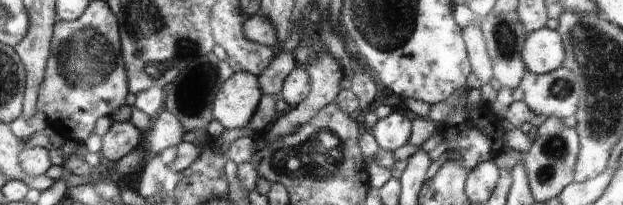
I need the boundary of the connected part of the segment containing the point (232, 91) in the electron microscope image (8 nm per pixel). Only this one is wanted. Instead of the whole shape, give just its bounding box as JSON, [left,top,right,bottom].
[212,73,262,129]

